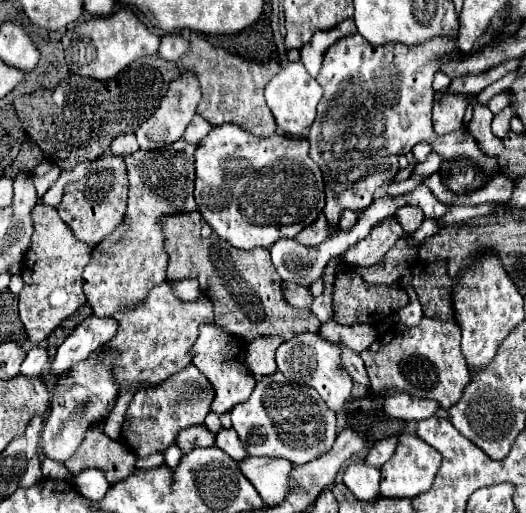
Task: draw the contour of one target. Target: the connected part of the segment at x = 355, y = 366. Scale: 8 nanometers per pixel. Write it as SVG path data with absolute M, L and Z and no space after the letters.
M336 344L338 350L340 350L340 358L342 358L342 366L344 370L350 374L352 380L364 384L368 388L368 376L366 376L366 368L364 368L364 362L360 358L358 352L354 352L352 348L344 346L344 344Z

